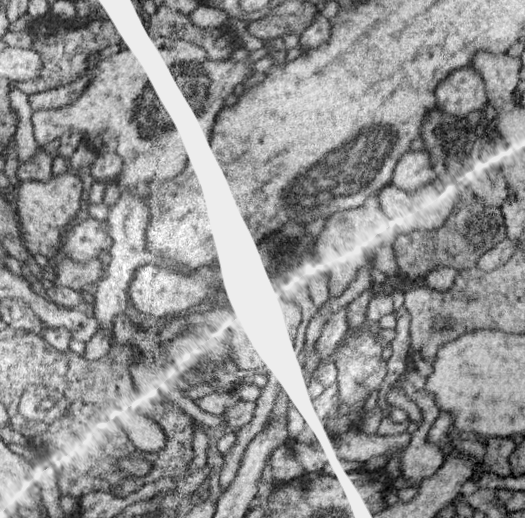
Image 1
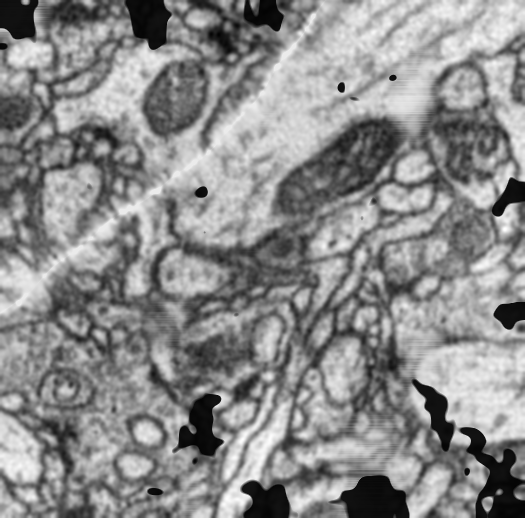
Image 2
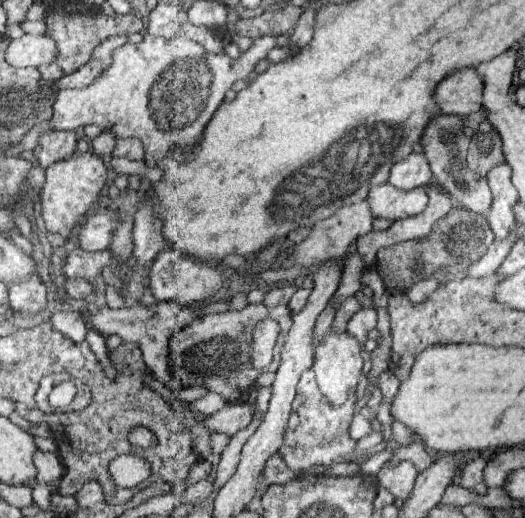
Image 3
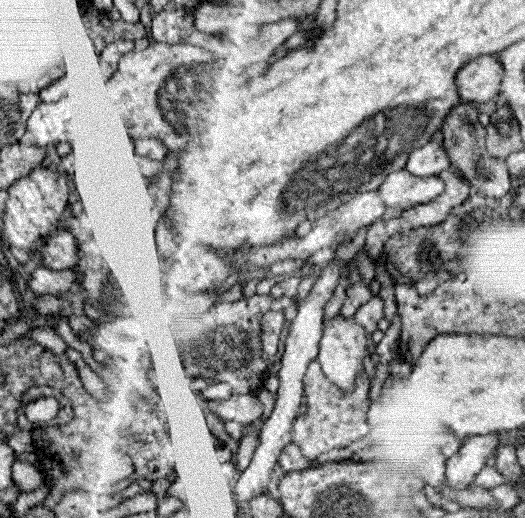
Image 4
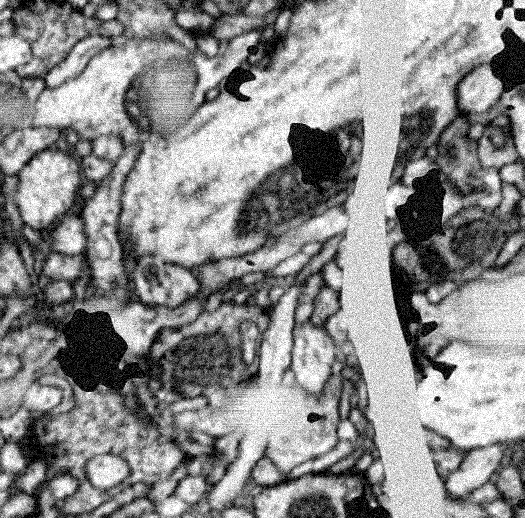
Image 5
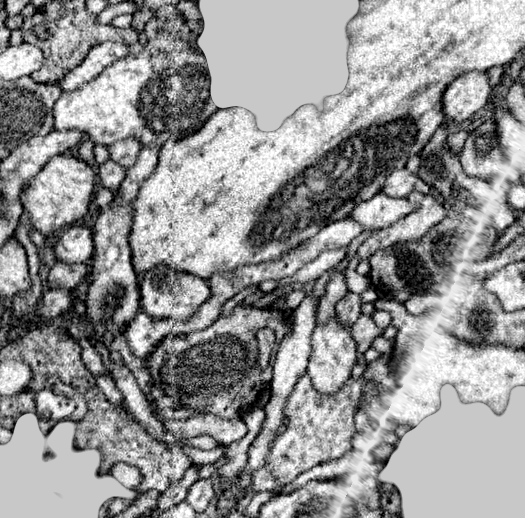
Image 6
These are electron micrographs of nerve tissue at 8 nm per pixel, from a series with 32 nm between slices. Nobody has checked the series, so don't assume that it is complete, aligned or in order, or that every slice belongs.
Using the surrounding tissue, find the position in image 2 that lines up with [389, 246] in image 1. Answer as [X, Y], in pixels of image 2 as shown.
[375, 255]

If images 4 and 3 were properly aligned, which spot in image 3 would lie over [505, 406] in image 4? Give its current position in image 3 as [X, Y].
[482, 421]

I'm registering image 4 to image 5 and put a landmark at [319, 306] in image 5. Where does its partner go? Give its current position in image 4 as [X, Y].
[352, 295]

